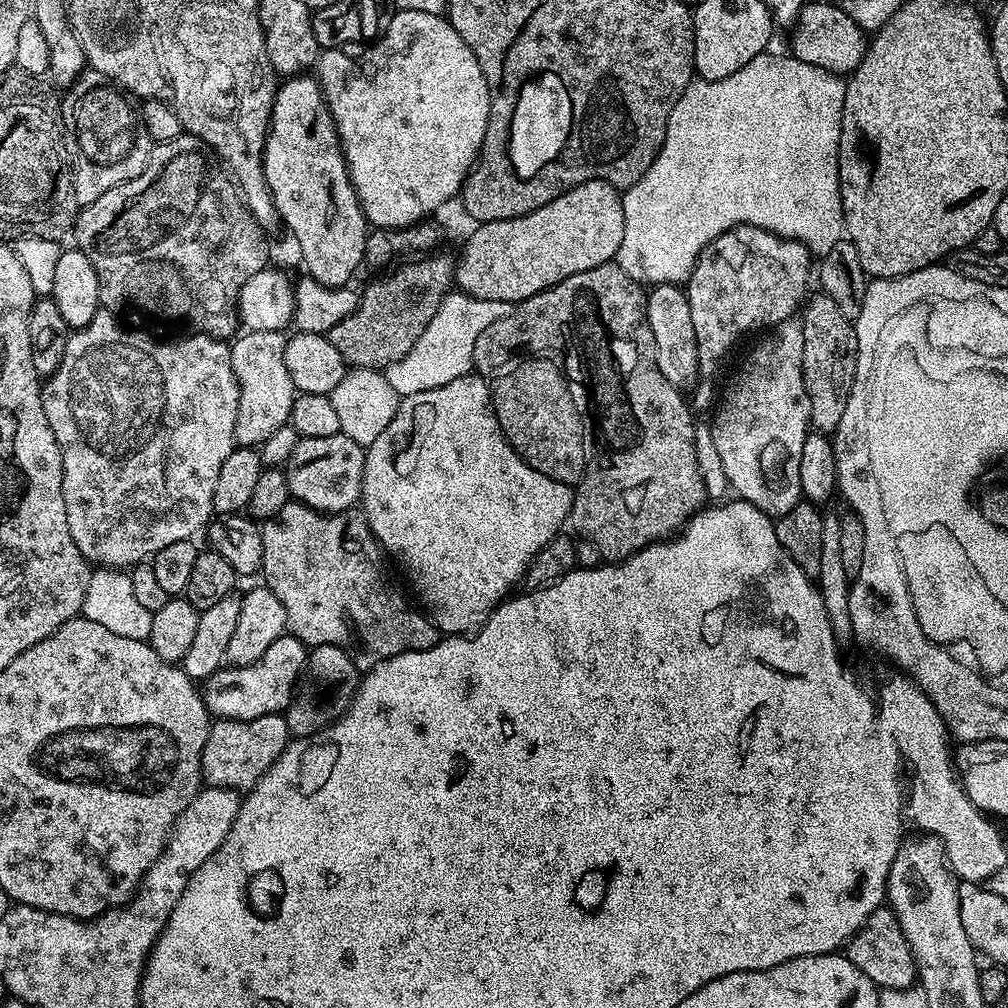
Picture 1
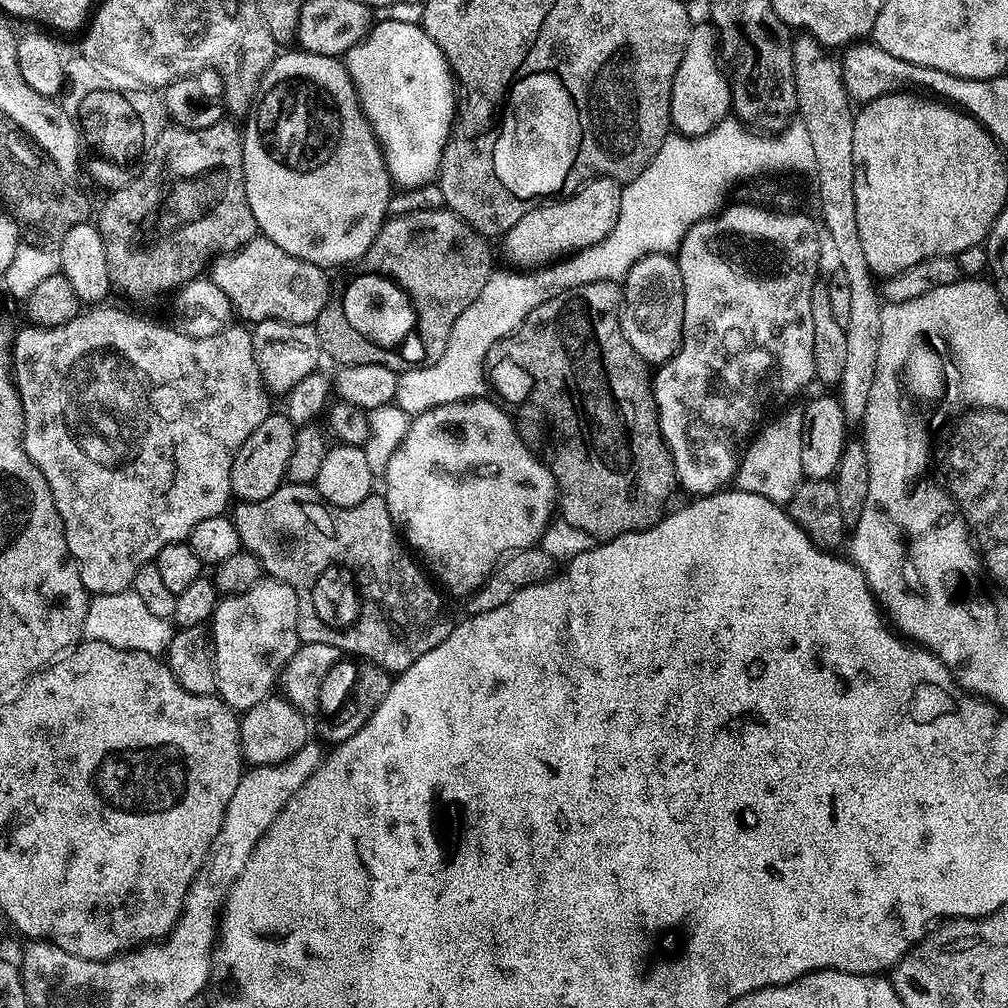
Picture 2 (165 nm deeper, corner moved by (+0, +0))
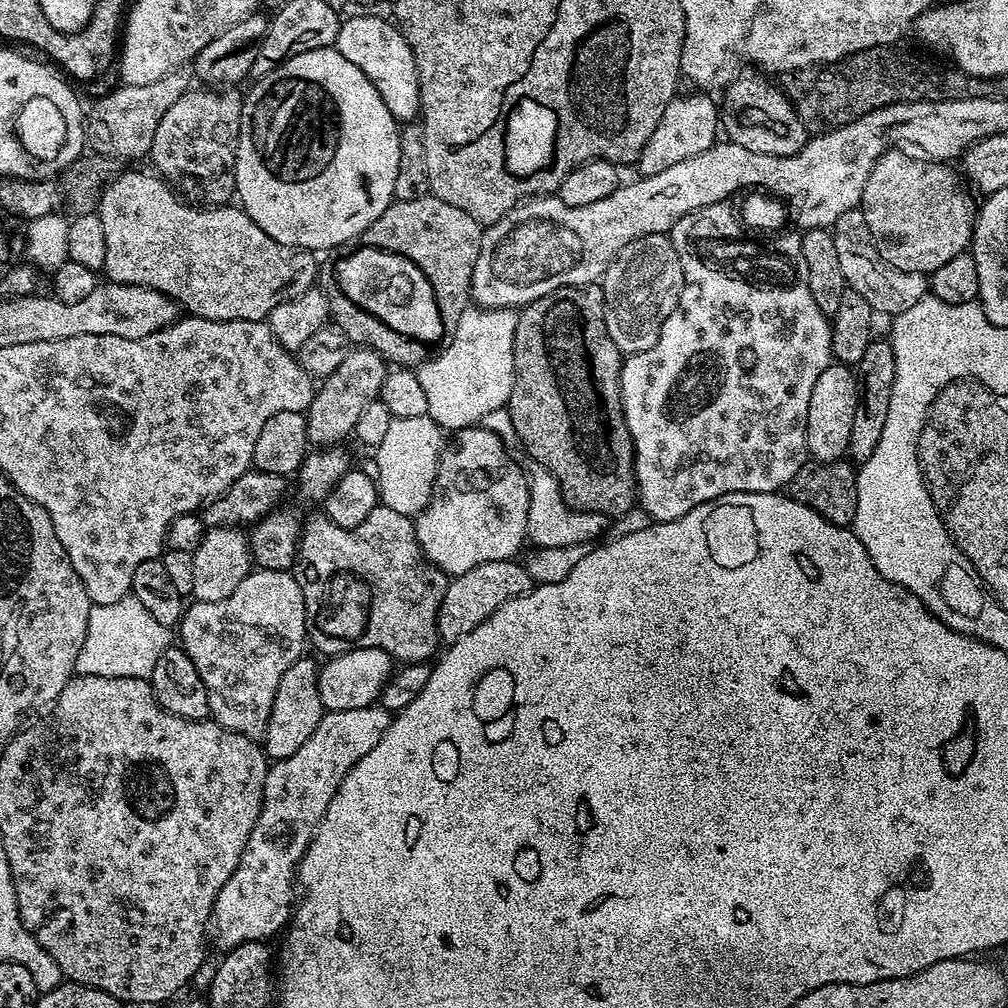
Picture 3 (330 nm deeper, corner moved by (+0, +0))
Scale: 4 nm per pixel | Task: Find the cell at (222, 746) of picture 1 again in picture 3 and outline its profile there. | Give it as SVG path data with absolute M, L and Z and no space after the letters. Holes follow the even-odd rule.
M301 658L293 662L290 670L282 674L282 682L278 682L278 694L274 694L274 706L270 710L268 725L262 737L264 755L269 761L275 762L290 758L294 750L299 750L302 742L314 734L318 722L324 716L322 698L318 694L317 661Z

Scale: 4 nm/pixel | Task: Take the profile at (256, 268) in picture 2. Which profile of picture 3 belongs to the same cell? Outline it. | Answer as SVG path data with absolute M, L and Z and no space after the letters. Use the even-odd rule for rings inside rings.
M124 172L113 175L112 179L104 186L100 193L98 205L98 215L102 222L102 234L106 236L106 262L102 272L113 284L133 284L142 288L156 290L176 301L181 309L187 310L191 315L201 316L207 320L264 320L274 306L278 306L287 300L298 298L307 288L313 287L318 280L318 261L313 253L302 248L291 248L285 244L274 242L270 234L253 222L250 217L239 206L197 206L195 203L183 204L174 193L171 192L169 185L165 183L159 175L151 174L147 176L144 172Z

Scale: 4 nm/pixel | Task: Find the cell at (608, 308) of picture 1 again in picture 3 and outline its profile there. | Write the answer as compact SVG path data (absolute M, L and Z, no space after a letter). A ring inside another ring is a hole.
M599 283L582 284L579 288L559 288L519 309L514 330L514 386L510 390L506 409L516 431L515 439L524 446L533 465L540 465L557 479L565 502L577 512L593 512L609 518L628 512L638 500L636 491L636 451L626 426L626 418L620 401L620 366L622 353L610 338L604 321L604 289Z

